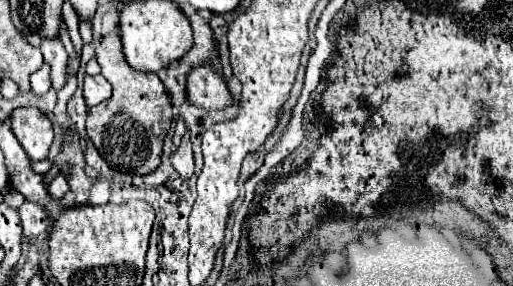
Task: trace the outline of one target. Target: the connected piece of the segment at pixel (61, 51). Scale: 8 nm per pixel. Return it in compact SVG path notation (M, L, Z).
M46 39L40 45L40 51L44 55L44 61L50 65L52 89L60 91L66 85L66 79L68 79L68 73L66 73L66 49L64 49L62 41Z

